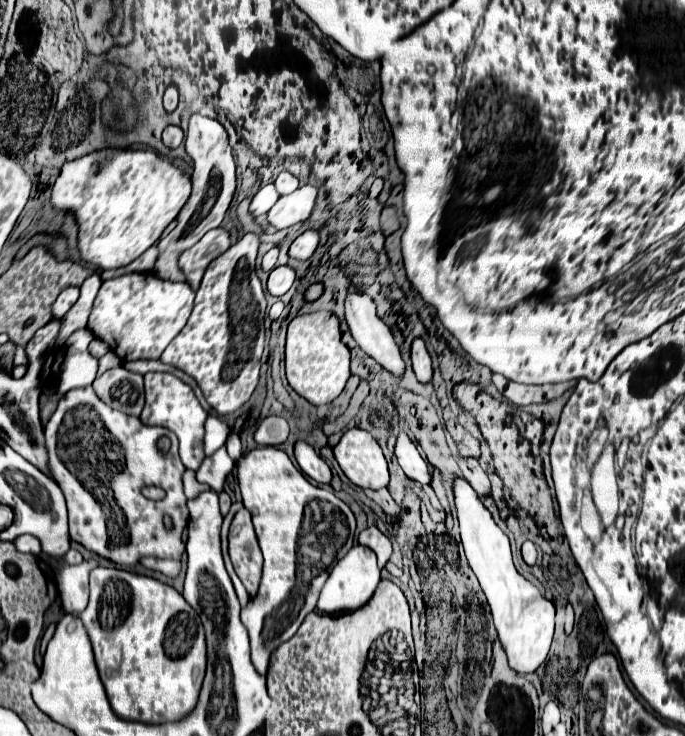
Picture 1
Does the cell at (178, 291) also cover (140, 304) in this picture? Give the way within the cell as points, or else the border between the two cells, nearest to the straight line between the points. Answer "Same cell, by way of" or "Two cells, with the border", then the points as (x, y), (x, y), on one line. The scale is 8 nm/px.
Same cell, by way of (152, 296)

